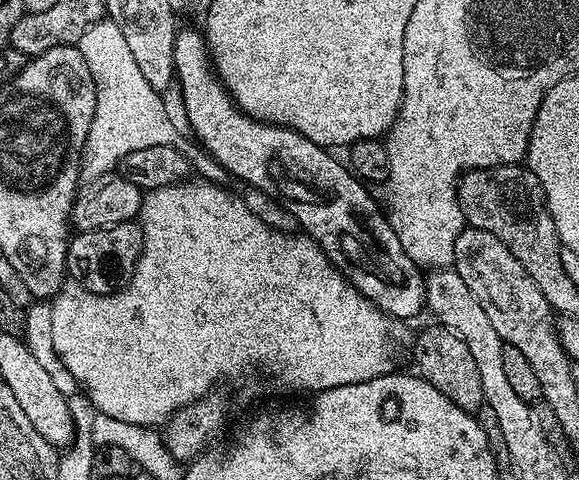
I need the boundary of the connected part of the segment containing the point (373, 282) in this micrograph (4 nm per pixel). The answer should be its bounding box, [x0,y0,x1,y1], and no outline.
[174,28,426,319]

